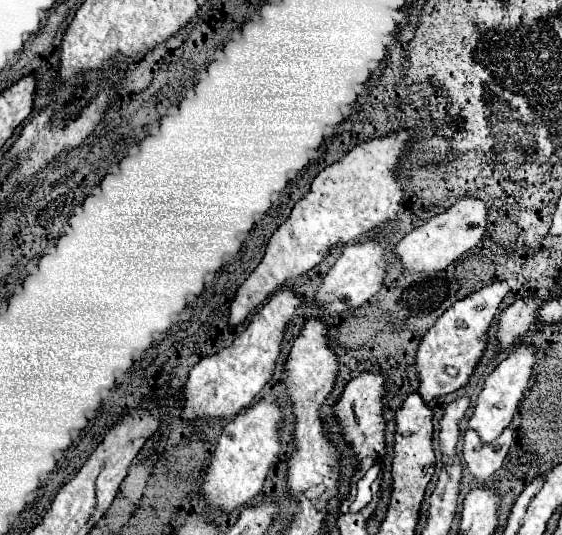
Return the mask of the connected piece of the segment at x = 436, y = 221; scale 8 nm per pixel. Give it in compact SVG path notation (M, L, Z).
M461 199L451 209L431 217L425 225L407 233L395 245L393 253L401 261L403 269L407 269L409 273L433 275L445 269L449 263L457 261L465 251L475 247L483 237L485 225L487 225L487 205L479 199Z

